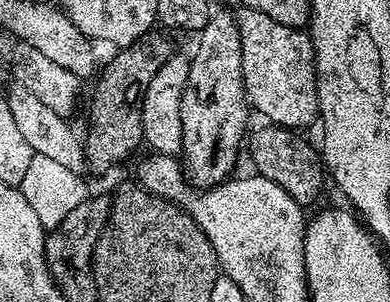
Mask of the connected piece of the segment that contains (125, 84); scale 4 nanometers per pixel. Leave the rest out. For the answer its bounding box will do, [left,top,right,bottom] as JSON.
[83,30,175,172]

